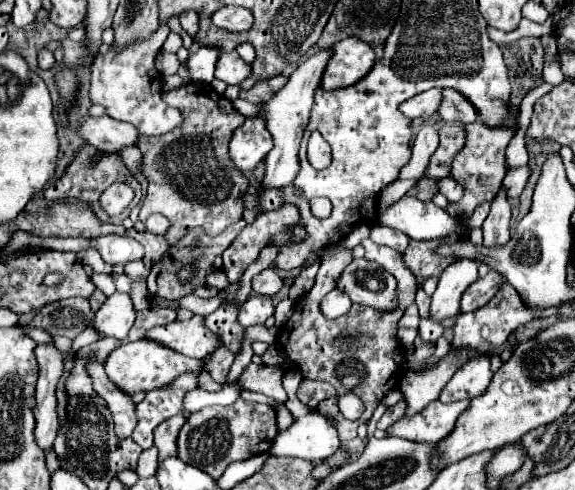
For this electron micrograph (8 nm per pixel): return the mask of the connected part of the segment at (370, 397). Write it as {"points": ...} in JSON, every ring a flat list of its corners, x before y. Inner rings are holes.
{"points":[[365,239,361,245,365,247,367,259,371,259,383,269,387,269,399,281,399,309,393,309,391,313,379,313,377,309,367,309,365,306,353,304,349,312,339,319,331,321,321,315,319,301,323,299,323,295,327,291,333,289,335,277,339,277,339,273,353,259,351,249,341,247,341,243,335,243,335,245,327,245,313,289,295,303,295,311,293,311,291,319,281,327,281,333,277,339,277,345,281,349,285,349,287,357,297,365,297,369,301,371,303,377,327,381,337,389,337,395,321,401,317,409,319,409,319,413,329,413,339,421,337,431,339,431,341,441,357,437,357,427,371,419,373,411,377,409,377,405,381,403,385,393,397,385,399,377,393,379,393,375,405,363,405,353,401,351,401,345,397,341,397,323,399,323,403,311,415,301,415,289,417,289,415,275,407,269,407,265,403,265,403,255,399,251,389,249,385,245,377,245,371,239],[281,335,285,335,285,337,281,337],[387,383,389,383,389,389,387,389],[349,391,359,395,359,399,365,405,363,415,355,421,345,419,337,407,339,395,345,395]]}

